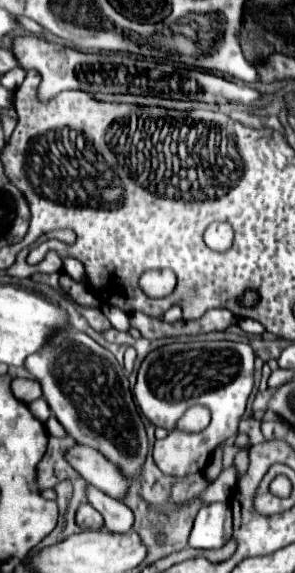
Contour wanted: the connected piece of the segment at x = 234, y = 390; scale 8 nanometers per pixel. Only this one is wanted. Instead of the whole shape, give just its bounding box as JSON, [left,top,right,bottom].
[134,341,254,477]

